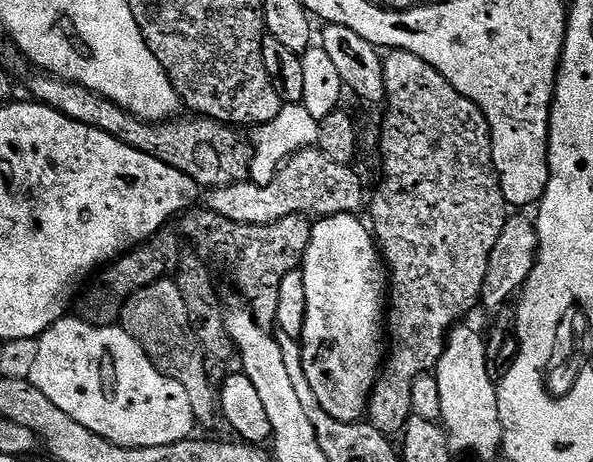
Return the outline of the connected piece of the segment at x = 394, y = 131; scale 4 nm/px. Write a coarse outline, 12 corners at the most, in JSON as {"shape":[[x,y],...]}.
{"shape":[[407,51],[385,56],[388,354],[368,422],[479,306],[508,218],[490,126]]}

